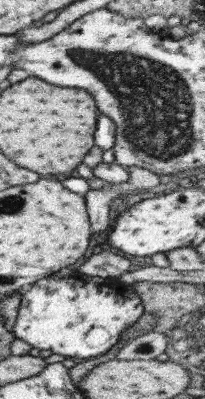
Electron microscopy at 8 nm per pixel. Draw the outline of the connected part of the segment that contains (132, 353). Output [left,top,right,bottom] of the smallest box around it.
[114,331,168,360]

